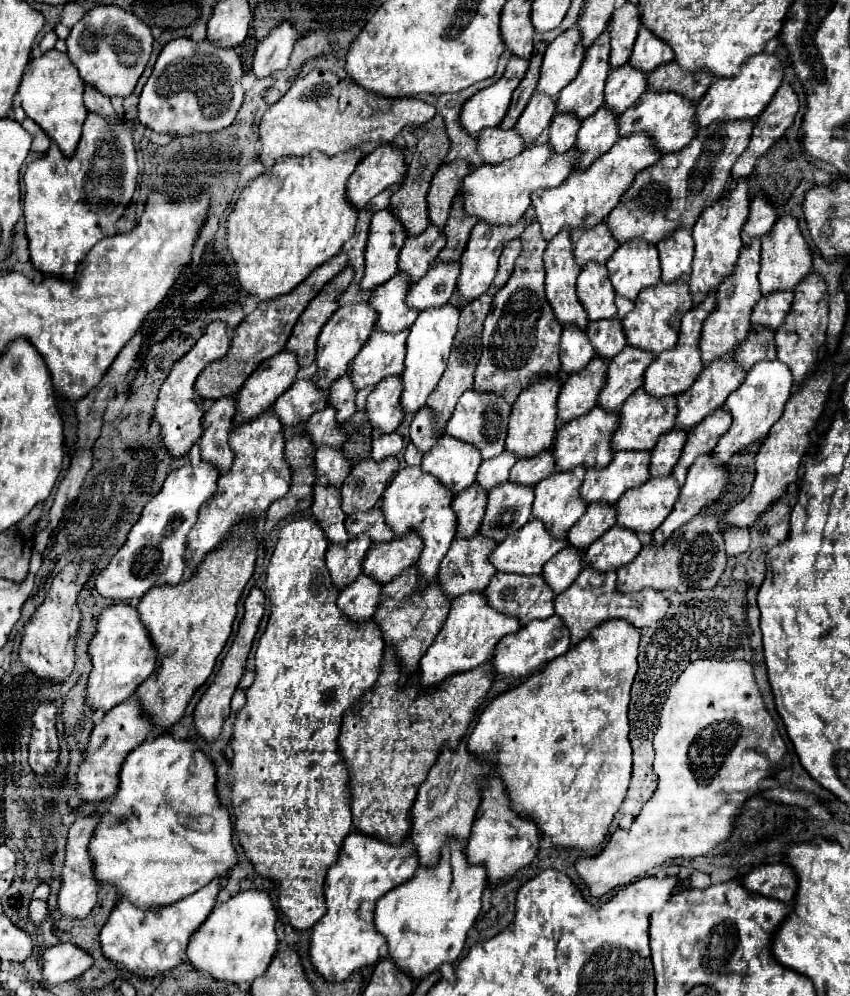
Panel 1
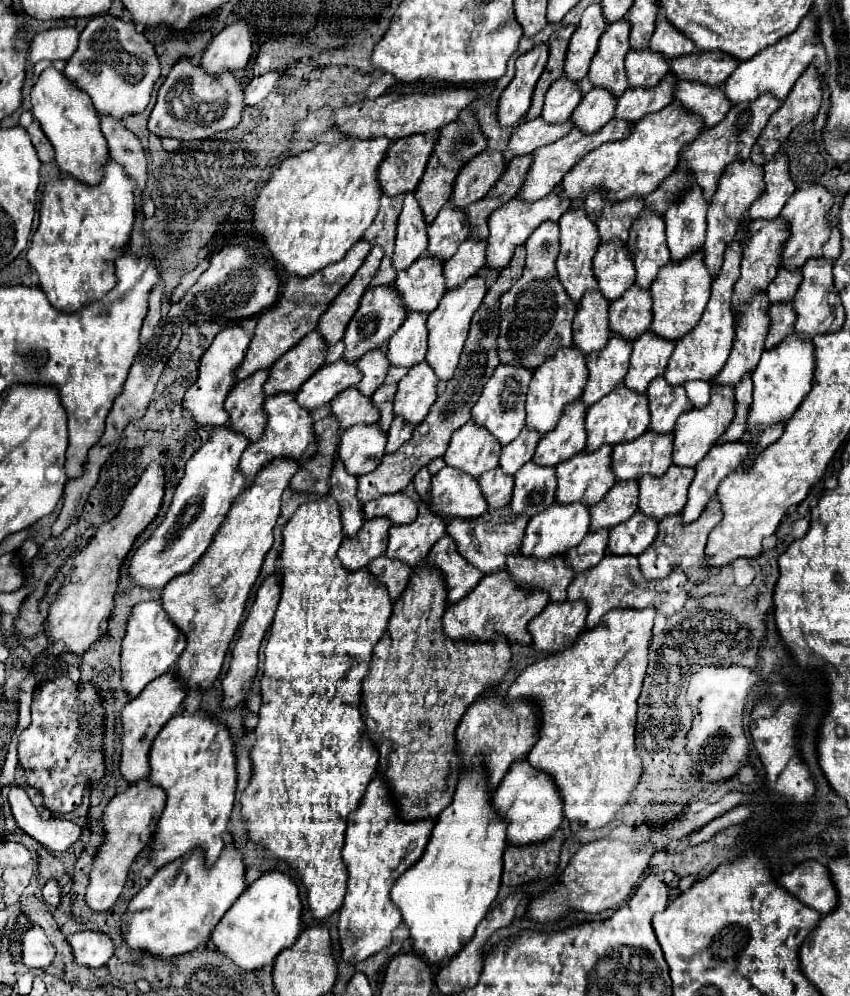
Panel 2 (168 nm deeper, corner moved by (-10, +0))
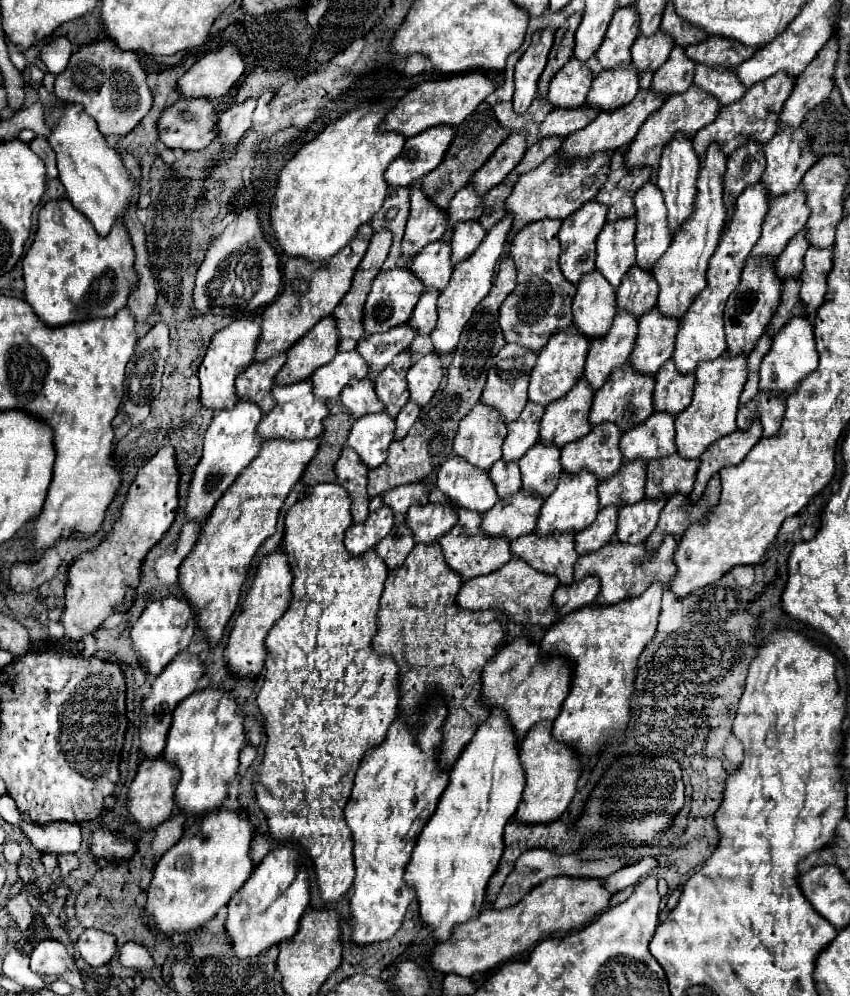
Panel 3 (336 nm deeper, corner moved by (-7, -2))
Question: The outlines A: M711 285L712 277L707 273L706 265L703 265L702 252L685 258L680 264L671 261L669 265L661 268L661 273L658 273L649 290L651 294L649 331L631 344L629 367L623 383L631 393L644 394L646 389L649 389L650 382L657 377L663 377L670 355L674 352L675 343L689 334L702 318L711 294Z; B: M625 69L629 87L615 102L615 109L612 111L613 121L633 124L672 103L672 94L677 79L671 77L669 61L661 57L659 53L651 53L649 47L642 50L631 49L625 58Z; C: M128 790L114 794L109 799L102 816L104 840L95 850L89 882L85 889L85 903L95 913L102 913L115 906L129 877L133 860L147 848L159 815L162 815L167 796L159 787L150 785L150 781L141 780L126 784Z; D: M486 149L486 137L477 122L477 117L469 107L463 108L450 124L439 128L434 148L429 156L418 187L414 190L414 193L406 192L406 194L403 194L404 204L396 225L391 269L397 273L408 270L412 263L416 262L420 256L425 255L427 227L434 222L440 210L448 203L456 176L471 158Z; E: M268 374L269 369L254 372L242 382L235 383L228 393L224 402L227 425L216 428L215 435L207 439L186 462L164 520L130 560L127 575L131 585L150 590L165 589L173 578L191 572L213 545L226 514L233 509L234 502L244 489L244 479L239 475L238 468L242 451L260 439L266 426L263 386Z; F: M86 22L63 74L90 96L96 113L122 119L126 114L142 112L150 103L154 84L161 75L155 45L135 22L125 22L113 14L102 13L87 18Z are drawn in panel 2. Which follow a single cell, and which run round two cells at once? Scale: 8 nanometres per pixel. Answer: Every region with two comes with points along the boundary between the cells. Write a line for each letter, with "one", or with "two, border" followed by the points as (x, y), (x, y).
A: two, border (649, 331), (660, 339), (669, 340), (674, 343)
B: two, border (669, 73), (653, 87), (629, 87)
C: one
D: two, border (413, 193), (423, 219), (428, 224)
E: two, border (228, 424), (234, 432), (239, 433), (249, 443)
F: one

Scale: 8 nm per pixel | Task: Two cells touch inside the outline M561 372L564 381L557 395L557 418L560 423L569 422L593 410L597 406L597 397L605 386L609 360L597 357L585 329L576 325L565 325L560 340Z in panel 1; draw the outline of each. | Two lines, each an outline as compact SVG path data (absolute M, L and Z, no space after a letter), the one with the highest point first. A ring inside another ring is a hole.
M565 325L560 340L561 372L564 376L579 372L595 356L585 329L576 325Z
M595 355L584 369L564 376L560 394L557 395L557 418L560 423L583 417L597 406L608 366L607 358Z

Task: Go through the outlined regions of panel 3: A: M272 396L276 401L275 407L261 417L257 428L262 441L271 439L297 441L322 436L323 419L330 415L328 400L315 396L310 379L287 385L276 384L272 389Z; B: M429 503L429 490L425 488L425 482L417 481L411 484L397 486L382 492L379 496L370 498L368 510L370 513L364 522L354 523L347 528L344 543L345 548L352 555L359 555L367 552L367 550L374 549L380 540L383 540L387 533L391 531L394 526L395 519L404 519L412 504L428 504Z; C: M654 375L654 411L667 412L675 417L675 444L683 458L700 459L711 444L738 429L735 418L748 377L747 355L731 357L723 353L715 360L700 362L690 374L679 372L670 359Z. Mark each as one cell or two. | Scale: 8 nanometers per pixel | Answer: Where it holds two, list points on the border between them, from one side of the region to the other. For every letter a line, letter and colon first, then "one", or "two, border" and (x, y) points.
A: one
B: two, border (370, 512), (385, 504), (395, 518)
C: two, border (694, 373), (695, 378), (691, 399), (674, 416)

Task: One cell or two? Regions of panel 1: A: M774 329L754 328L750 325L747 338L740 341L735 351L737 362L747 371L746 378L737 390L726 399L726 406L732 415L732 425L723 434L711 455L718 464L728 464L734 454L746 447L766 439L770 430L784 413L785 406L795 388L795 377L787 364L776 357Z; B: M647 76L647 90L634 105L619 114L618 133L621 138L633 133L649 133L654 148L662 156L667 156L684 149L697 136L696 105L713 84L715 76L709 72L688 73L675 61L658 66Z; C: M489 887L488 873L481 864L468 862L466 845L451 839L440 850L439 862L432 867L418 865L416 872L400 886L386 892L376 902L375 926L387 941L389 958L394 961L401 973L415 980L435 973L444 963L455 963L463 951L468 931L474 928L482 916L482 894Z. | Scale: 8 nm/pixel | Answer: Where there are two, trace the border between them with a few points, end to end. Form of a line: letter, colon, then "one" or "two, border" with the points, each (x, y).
A: two, border (776, 359), (758, 361), (747, 371)
B: two, border (647, 89), (657, 92), (674, 92), (696, 103)
C: one

